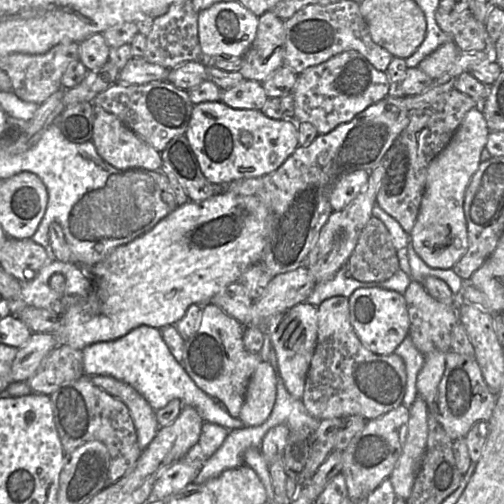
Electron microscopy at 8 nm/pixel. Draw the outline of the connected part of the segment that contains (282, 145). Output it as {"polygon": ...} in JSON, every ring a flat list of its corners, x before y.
{"polygon":[[221,101,195,104,184,135,188,139,203,175,212,184,228,185,241,179,267,175,277,170,299,146,297,123,294,120,271,119,261,110,234,109]]}

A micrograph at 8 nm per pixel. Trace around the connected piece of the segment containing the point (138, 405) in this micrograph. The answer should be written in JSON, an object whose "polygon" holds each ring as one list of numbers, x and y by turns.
{"polygon":[[92,376,94,385,121,401,128,409,135,427,140,450,144,450,160,428,156,411,147,400,130,385,110,376]]}

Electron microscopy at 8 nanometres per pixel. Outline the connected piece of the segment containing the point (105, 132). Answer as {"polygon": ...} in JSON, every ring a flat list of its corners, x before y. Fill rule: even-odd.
{"polygon":[[93,105,93,134,91,141,94,144,98,155,106,163,117,169,143,168,157,171,161,169,161,152,158,152,150,144,136,135,114,114,95,105]]}

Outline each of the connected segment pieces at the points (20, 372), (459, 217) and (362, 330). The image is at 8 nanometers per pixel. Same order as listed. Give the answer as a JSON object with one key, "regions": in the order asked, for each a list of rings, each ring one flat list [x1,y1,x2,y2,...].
{"regions":[[[32,333,28,341,17,349,11,366,12,382,31,378,43,358,57,345,53,334]],[[476,107,470,109,464,116,449,143,431,161,428,167,426,185,419,213,409,236,416,253,431,268,452,269,468,250,467,221,464,213,465,192,472,176,481,163,481,152,487,143,489,132,490,130,486,124,481,108]],[[359,288,349,297,350,323,362,345,378,355,390,355,409,333,410,320,404,295,385,288]]]}

